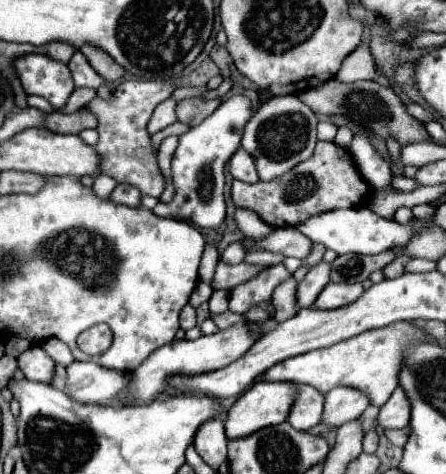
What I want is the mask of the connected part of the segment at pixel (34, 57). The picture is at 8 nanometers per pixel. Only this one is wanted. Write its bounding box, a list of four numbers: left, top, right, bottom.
[16,54,74,110]

